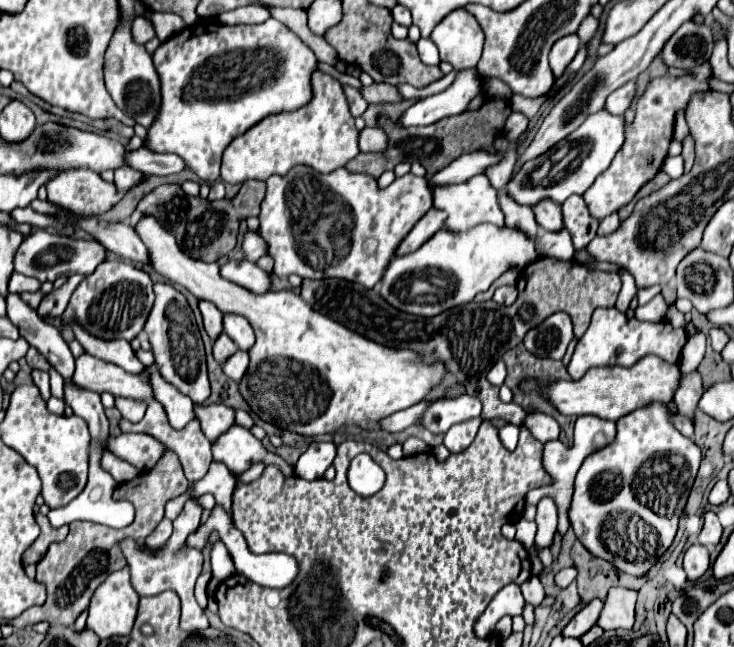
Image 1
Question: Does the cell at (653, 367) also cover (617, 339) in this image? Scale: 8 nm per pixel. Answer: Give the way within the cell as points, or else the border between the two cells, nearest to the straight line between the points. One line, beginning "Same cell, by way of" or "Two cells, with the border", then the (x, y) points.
Two cells, with the border (590, 368), (606, 366), (631, 368), (644, 356), (649, 355), (656, 355), (664, 360), (664, 362), (667, 362), (667, 365), (678, 365)

